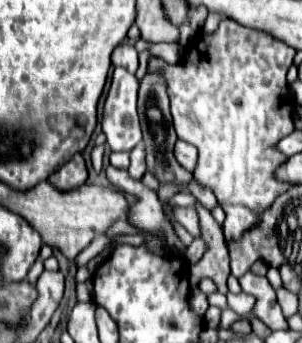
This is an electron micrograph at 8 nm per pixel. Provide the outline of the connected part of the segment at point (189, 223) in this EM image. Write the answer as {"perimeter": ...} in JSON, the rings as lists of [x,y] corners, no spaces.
{"perimeter":[[[173,206],[174,218],[181,223],[185,229],[194,237],[201,235],[199,217],[193,207],[175,207]]]}

